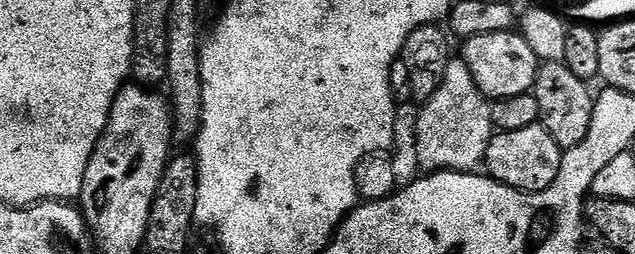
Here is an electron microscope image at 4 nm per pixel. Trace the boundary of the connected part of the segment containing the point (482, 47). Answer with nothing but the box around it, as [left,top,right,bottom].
[463,30,539,101]

